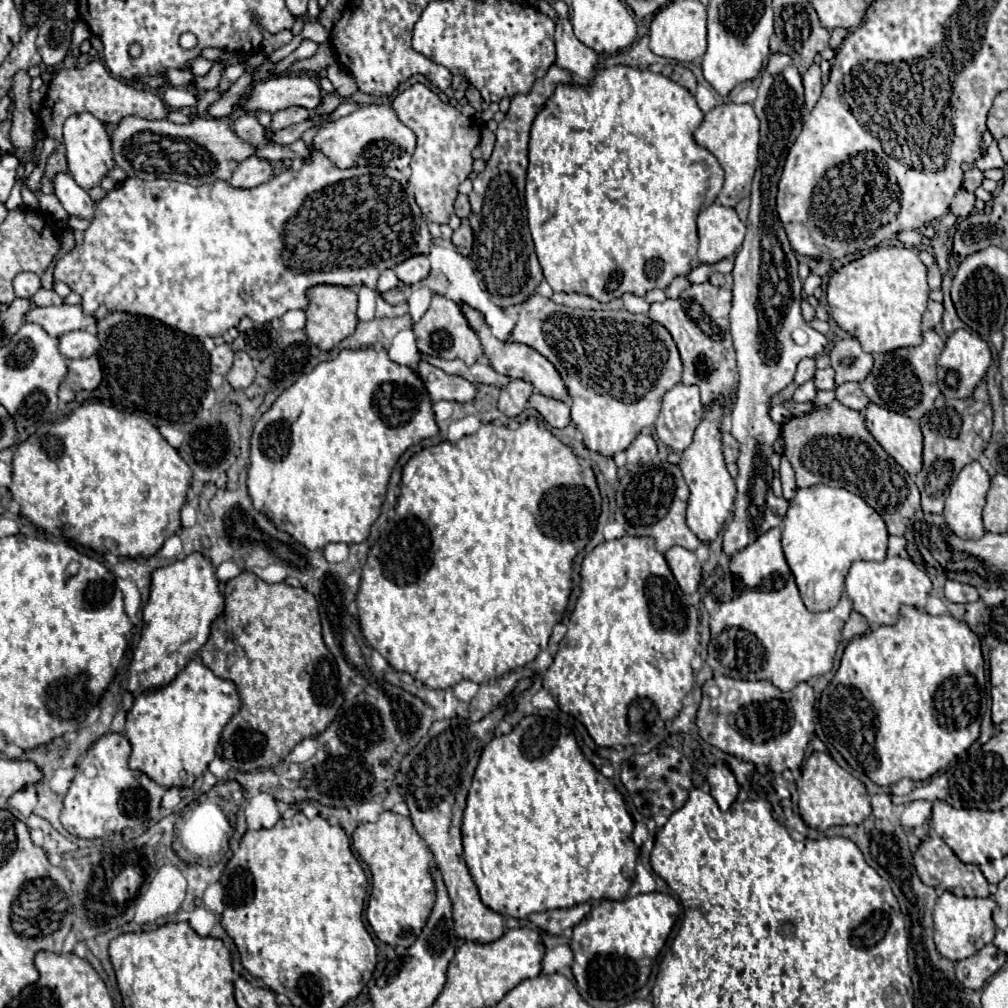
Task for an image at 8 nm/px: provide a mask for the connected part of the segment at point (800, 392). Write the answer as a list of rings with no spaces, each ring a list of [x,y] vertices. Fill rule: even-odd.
[[[808,381],[806,385],[802,385],[802,387],[796,389],[796,393],[792,395],[792,401],[794,401],[794,403],[804,403],[804,401],[814,399],[814,395],[816,395],[816,387],[814,387],[812,381]]]

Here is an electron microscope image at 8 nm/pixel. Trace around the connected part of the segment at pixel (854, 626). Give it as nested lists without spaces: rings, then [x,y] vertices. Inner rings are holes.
[[[852,611],[852,615],[850,615],[850,619],[846,621],[846,625],[844,625],[844,631],[842,631],[842,637],[846,639],[846,641],[850,641],[852,637],[856,637],[856,635],[862,635],[862,633],[866,633],[868,631],[868,621],[860,615],[860,613],[856,613],[856,611]]]

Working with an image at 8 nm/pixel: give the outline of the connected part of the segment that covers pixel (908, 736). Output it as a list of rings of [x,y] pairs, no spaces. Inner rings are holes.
[[[902,607],[900,619],[896,621],[895,625],[880,625],[878,629],[874,629],[858,639],[852,639],[846,645],[842,659],[840,659],[840,667],[820,697],[818,713],[820,713],[820,723],[822,723],[822,731],[824,731],[826,739],[838,749],[838,753],[846,759],[846,763],[852,769],[864,771],[876,785],[894,785],[902,777],[908,777],[912,781],[924,781],[924,779],[932,777],[934,773],[946,769],[952,761],[956,761],[956,757],[960,753],[964,753],[978,739],[980,723],[982,723],[982,715],[984,715],[984,705],[986,705],[984,659],[982,659],[982,651],[980,651],[980,639],[970,631],[970,627],[964,621],[954,619],[952,615],[934,617],[934,615],[928,615],[926,611],[920,611],[916,607]]]

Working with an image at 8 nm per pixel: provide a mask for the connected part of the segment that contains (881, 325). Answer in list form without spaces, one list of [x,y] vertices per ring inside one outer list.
[[[888,245],[874,249],[834,271],[828,279],[826,301],[834,321],[854,335],[868,353],[884,353],[896,347],[920,343],[920,319],[928,303],[926,265],[910,247]]]

